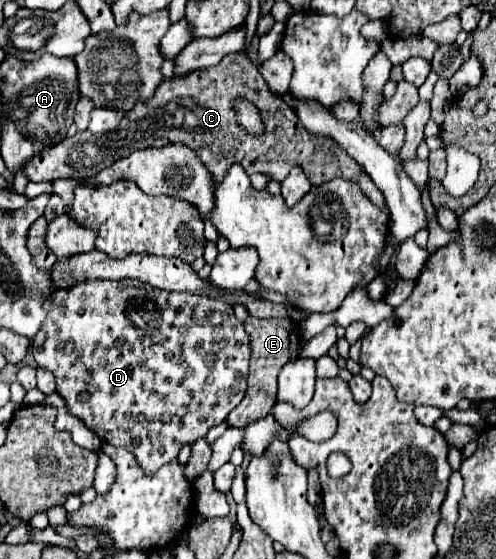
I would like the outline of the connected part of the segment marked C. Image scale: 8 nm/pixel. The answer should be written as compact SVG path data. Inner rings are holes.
M230 53L216 67L164 81L148 101L136 101L114 131L100 135L92 131L78 131L74 137L60 141L60 145L32 155L22 165L22 171L30 181L54 181L62 177L90 179L96 177L100 169L106 169L114 161L128 157L138 149L150 147L160 137L168 137L172 143L184 143L196 149L218 183L222 183L234 163L240 163L248 175L262 173L274 181L282 181L294 165L300 165L314 187L334 177L358 181L358 177L364 175L360 165L356 165L356 161L352 161L352 157L348 157L348 153L344 153L344 149L340 149L332 139L324 139L322 135L316 137L304 129L298 115L286 105L286 101L270 93L258 67L246 57L246 53ZM236 99L246 99L256 105L264 123L262 135L256 137L238 123L234 111Z

